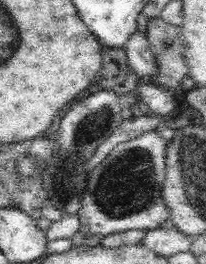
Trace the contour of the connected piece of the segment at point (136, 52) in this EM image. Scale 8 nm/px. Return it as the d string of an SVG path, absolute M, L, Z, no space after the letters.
M137 31L129 37L123 50L126 52L128 67L133 69L140 81L148 82L155 77L159 66L155 63L155 58L151 53L146 34Z

